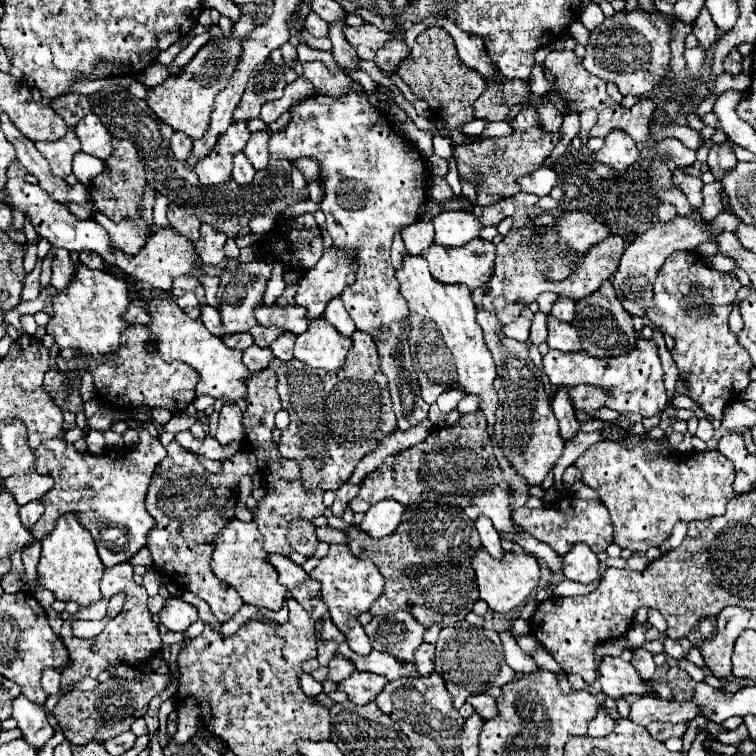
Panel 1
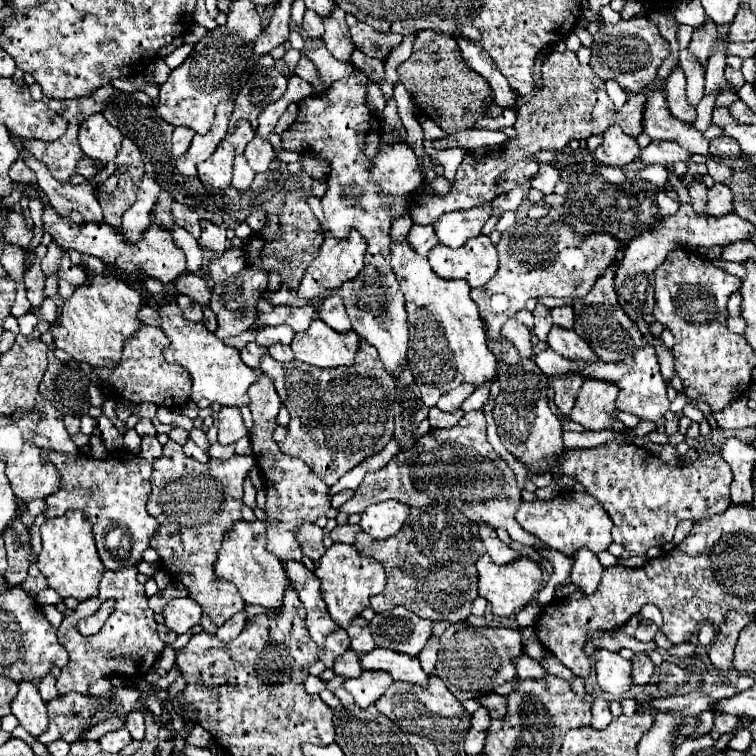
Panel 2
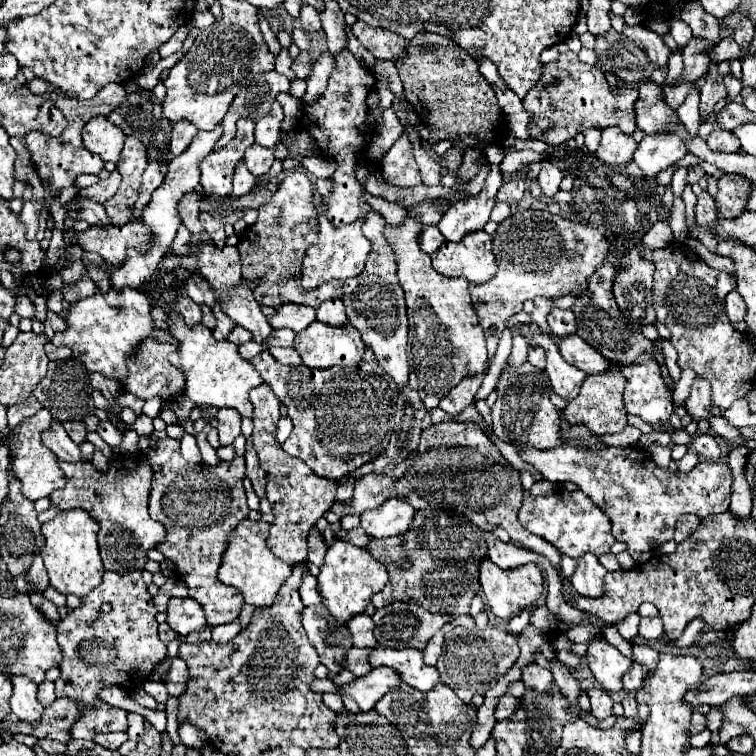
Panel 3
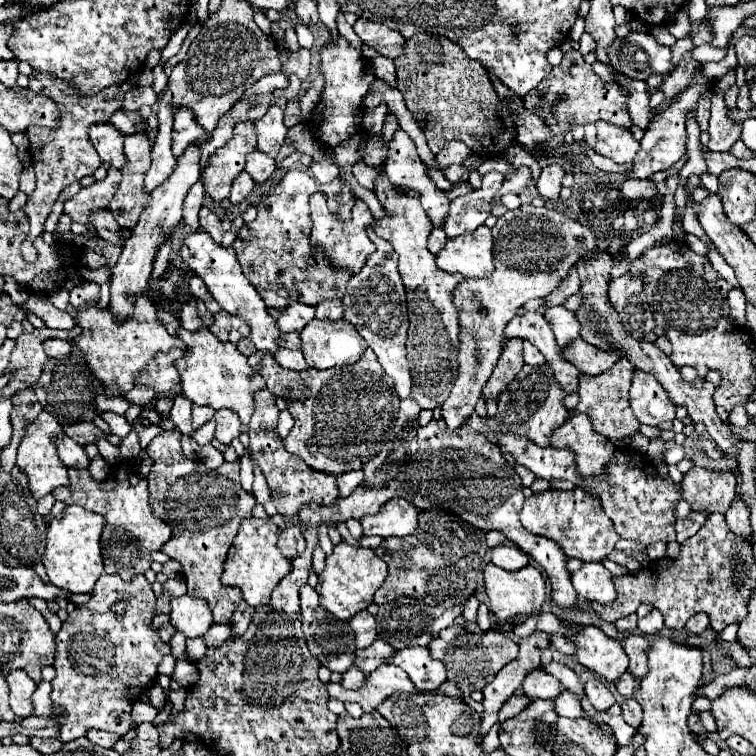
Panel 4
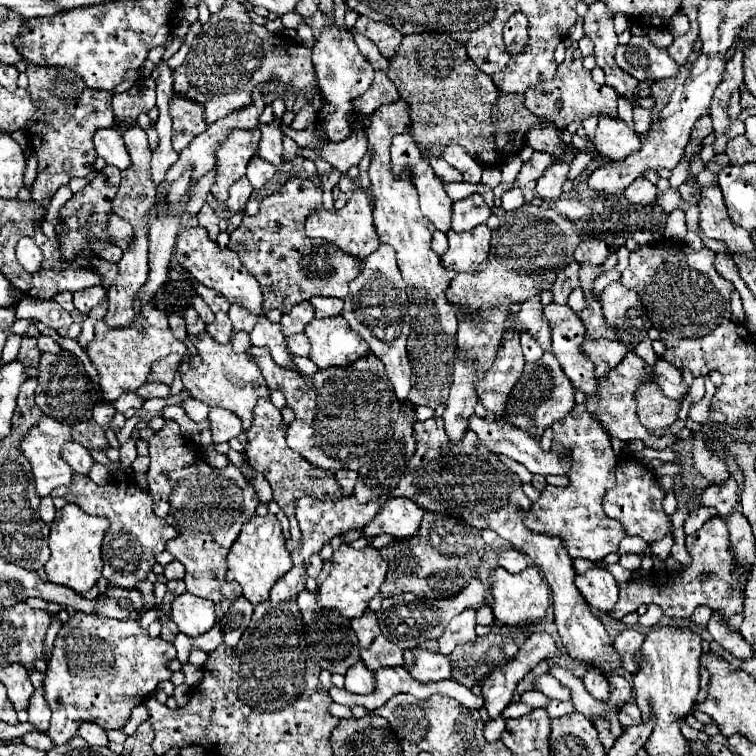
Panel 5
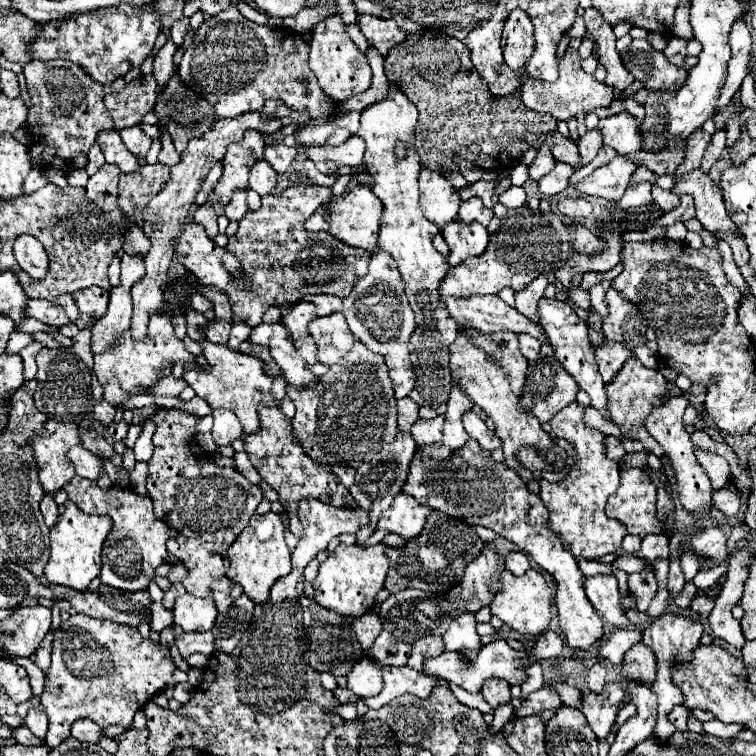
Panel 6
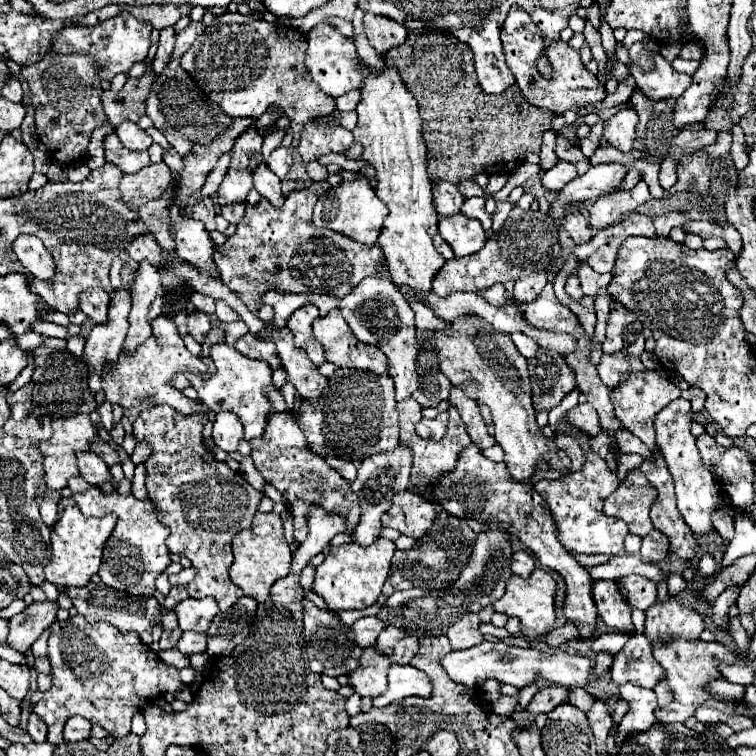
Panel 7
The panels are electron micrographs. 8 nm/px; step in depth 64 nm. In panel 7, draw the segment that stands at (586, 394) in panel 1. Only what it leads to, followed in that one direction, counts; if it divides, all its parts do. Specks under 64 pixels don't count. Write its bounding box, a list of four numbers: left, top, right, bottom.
[612,372,680,448]

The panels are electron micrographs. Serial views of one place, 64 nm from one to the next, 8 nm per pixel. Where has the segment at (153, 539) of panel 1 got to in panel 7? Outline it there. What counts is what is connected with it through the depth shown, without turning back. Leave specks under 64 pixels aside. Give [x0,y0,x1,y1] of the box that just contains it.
[134,406,262,610]

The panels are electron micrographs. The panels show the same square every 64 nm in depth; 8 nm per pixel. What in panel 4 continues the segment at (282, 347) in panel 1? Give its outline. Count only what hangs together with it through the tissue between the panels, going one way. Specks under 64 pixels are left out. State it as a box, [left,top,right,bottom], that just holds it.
[276,350,310,370]

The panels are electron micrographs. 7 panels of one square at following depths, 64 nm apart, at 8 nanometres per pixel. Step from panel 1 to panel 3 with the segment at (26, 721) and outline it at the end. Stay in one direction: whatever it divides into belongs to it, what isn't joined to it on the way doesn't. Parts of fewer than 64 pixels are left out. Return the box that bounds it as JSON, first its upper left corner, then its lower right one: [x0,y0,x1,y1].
[10,676,44,722]

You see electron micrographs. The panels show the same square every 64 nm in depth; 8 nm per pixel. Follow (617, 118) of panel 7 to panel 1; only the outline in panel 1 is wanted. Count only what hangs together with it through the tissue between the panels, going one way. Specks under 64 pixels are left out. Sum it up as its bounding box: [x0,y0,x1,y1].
[596,130,638,172]

